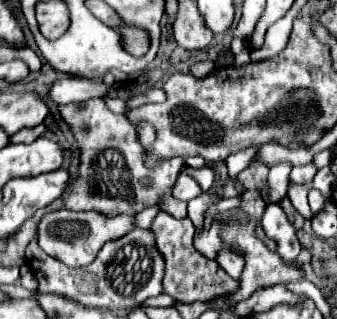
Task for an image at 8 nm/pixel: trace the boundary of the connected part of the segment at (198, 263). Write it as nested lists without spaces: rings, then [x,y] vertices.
[[[162,211],[152,221],[150,231],[154,233],[158,251],[162,253],[162,257],[166,261],[166,271],[164,271],[164,281],[162,281],[164,291],[162,293],[166,293],[182,303],[194,303],[194,301],[206,301],[216,295],[234,293],[234,289],[238,289],[236,279],[232,279],[216,261],[206,259],[202,253],[198,253],[194,249],[190,219],[174,219]]]

